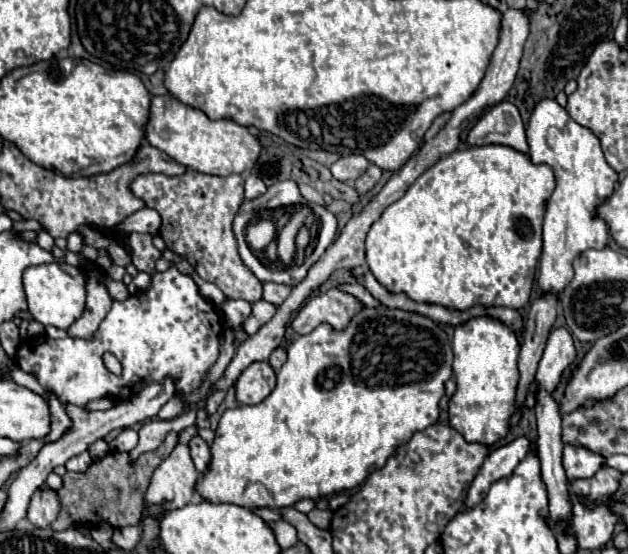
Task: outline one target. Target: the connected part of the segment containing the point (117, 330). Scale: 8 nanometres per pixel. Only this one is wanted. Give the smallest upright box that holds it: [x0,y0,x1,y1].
[16,263,222,407]

